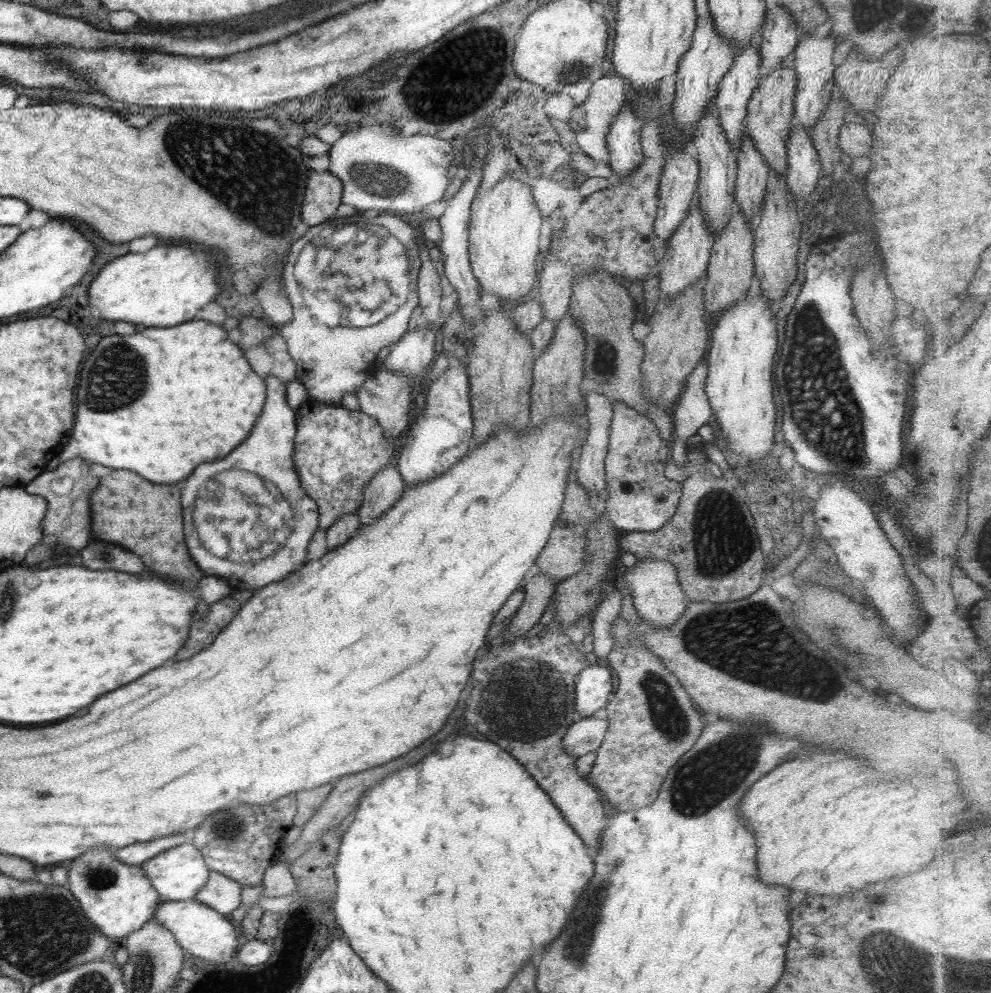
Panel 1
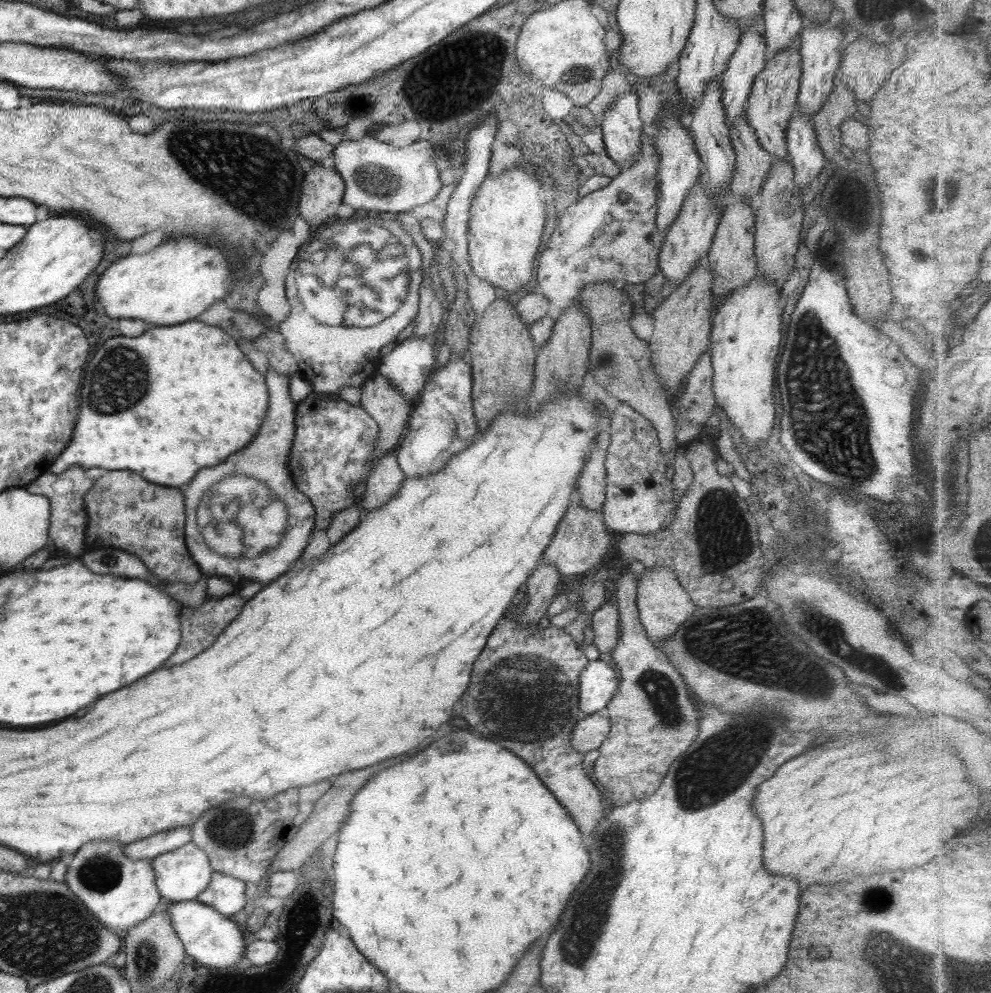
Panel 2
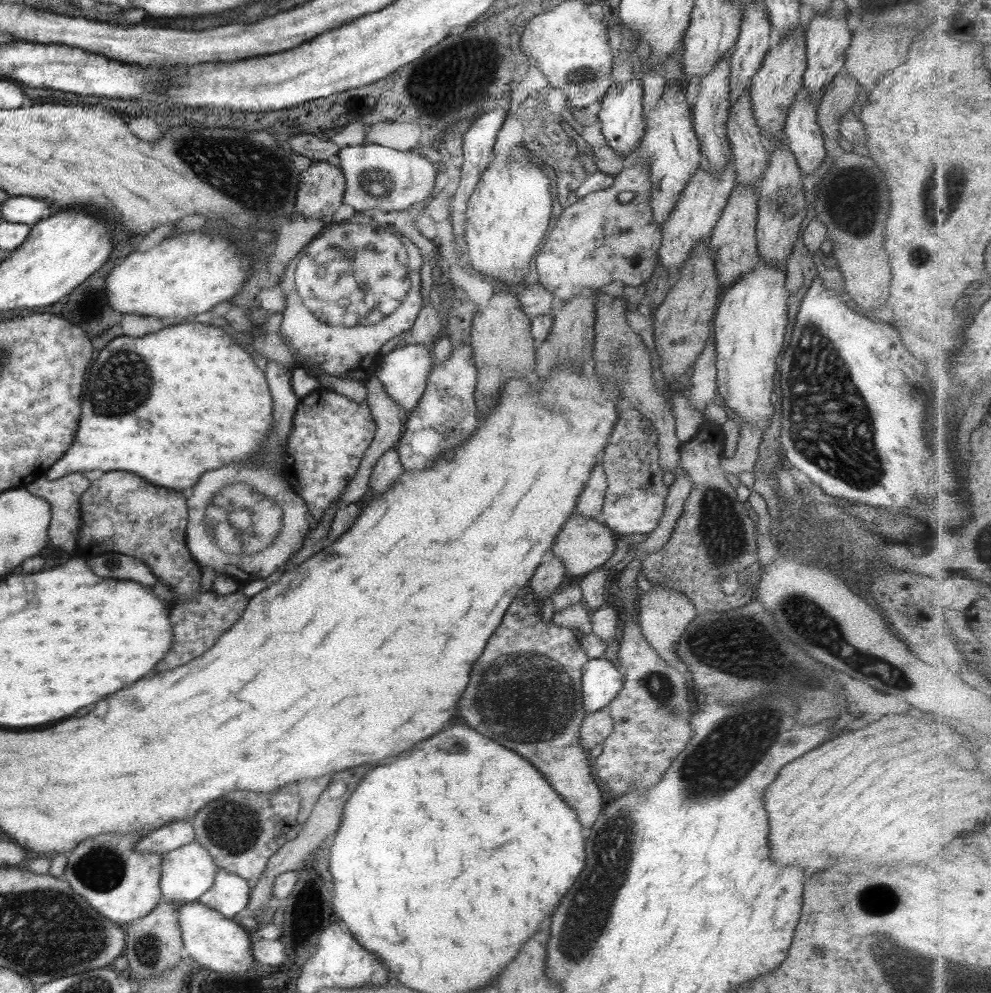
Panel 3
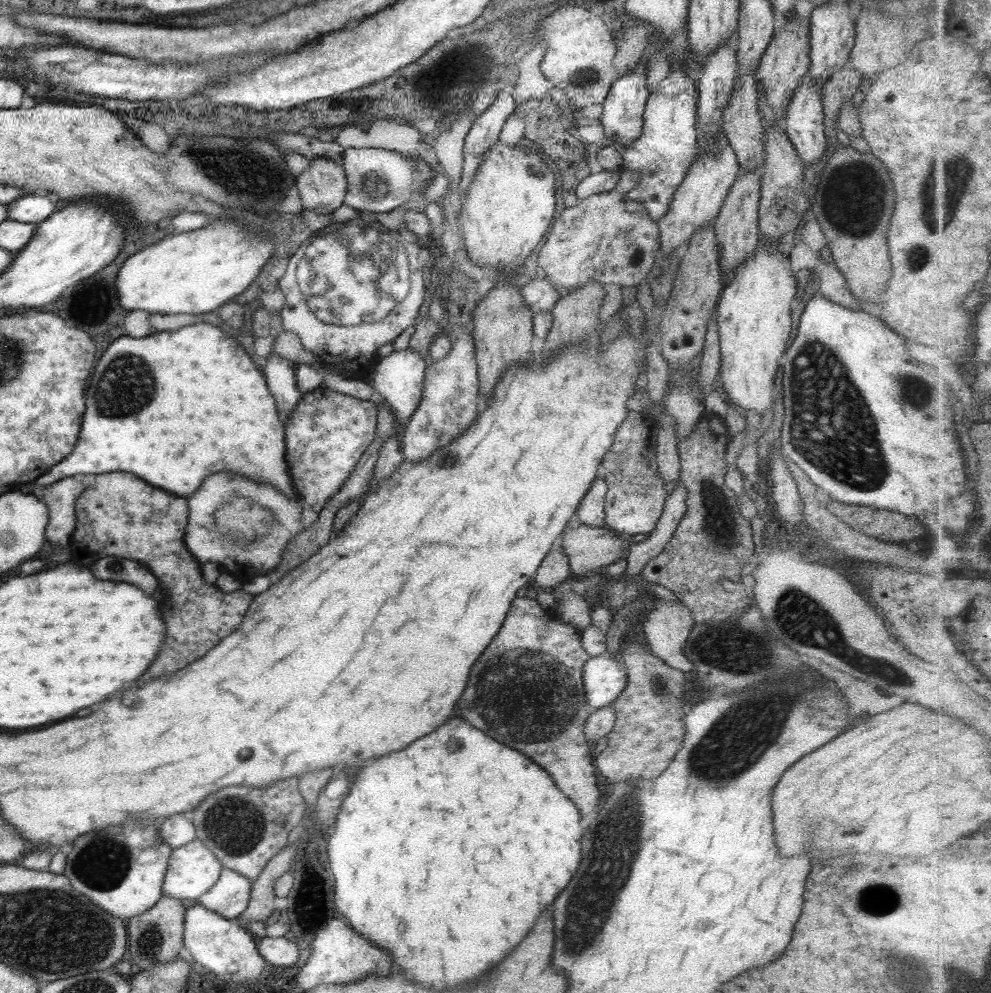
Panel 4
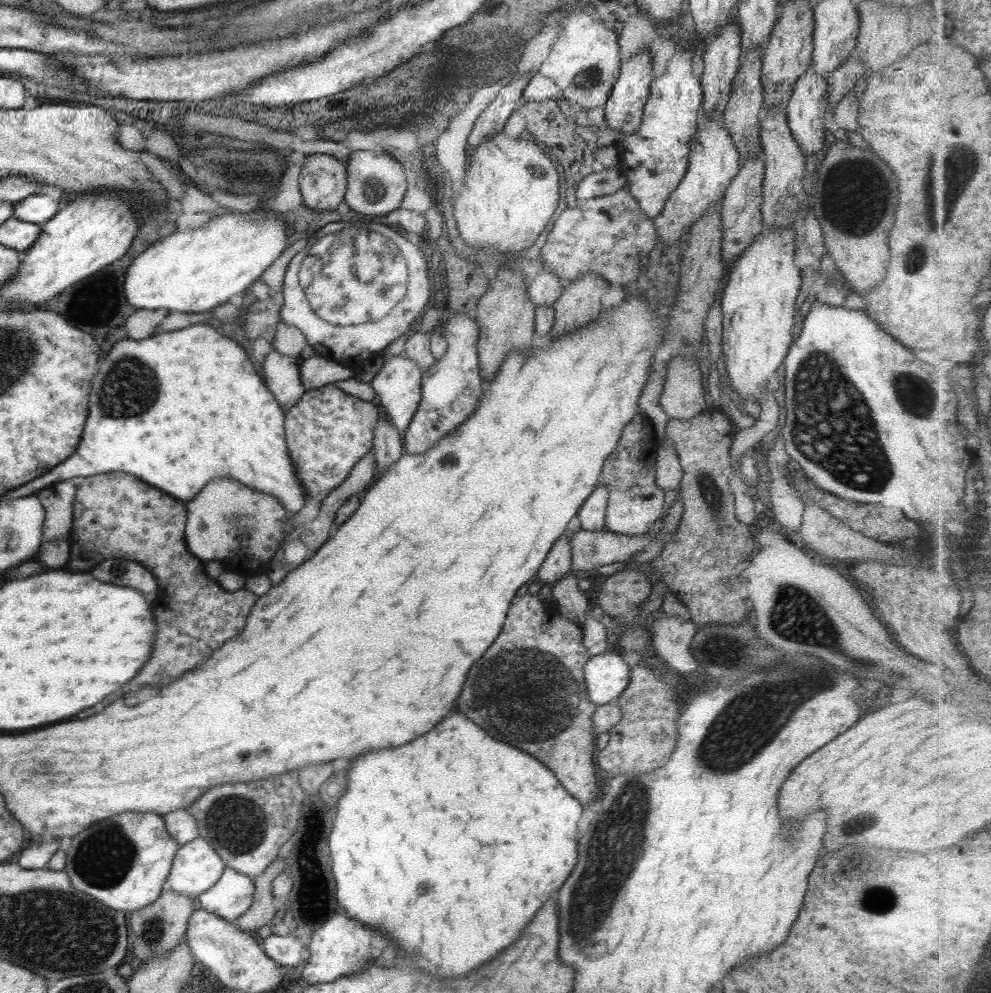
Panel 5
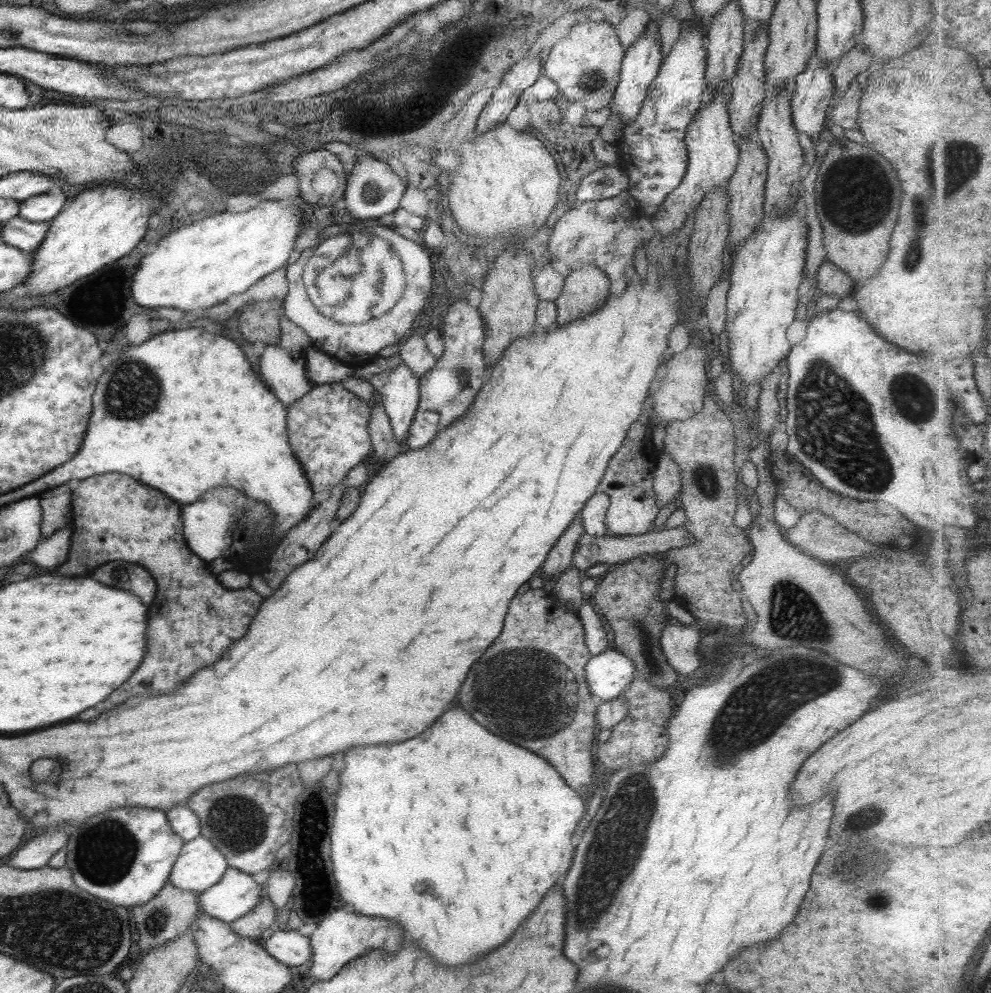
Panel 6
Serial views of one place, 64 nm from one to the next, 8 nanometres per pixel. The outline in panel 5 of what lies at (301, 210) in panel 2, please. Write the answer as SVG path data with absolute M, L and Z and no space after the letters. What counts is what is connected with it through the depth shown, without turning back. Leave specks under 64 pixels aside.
M325 154L304 157L298 176L302 204L310 209L331 211L346 191L346 168L342 162Z

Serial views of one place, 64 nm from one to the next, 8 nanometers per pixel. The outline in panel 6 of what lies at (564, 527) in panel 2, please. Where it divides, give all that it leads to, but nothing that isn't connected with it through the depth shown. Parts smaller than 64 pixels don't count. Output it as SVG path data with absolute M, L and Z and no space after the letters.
M681 527L664 529L659 531L649 530L640 535L618 536L617 534L607 534L605 536L589 536L587 533L581 534L577 538L576 546L573 548L572 564L577 570L586 570L595 564L617 565L619 562L633 559L640 555L661 555L669 548L681 548L694 542L691 533Z

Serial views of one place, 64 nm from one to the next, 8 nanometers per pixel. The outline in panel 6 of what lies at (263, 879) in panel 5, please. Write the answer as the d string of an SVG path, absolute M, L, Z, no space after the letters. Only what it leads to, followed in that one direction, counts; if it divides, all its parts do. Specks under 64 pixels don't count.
M264 884L260 885L261 894L259 894L259 904L253 907L247 914L243 914L241 918L235 919L228 923L229 930L233 930L235 934L239 934L249 940L255 940L261 932L269 926L273 926L273 918L275 918L276 909L271 900L265 894Z

